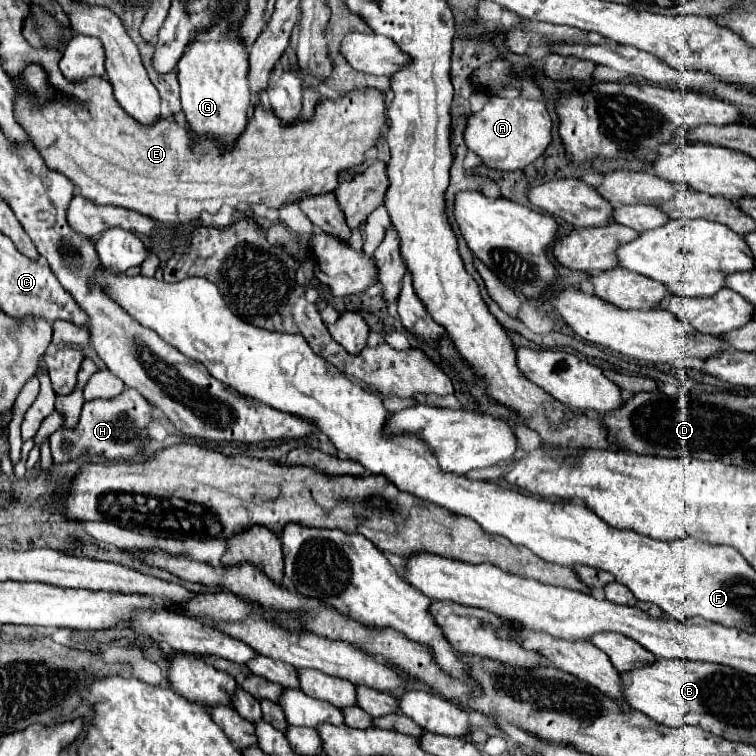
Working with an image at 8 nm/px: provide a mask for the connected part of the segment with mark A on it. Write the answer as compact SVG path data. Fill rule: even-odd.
M516 96L512 100L490 98L482 110L468 116L464 142L466 148L472 150L490 170L514 172L526 168L538 156L542 156L542 152L550 144L550 128L552 122L548 110L540 100L530 100L522 96Z

